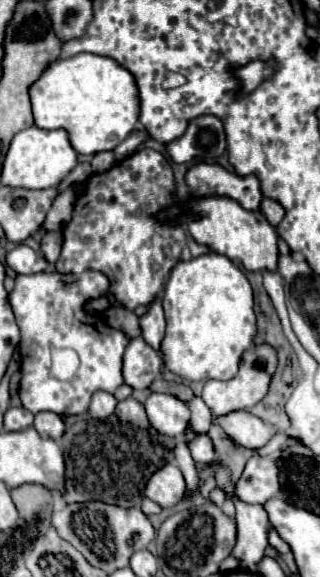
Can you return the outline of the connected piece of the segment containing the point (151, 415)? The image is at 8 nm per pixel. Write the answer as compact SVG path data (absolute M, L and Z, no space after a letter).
M152 393L152 395L148 395L144 407L146 407L146 415L148 415L150 425L160 435L180 437L186 431L186 427L190 425L188 405L174 395Z

